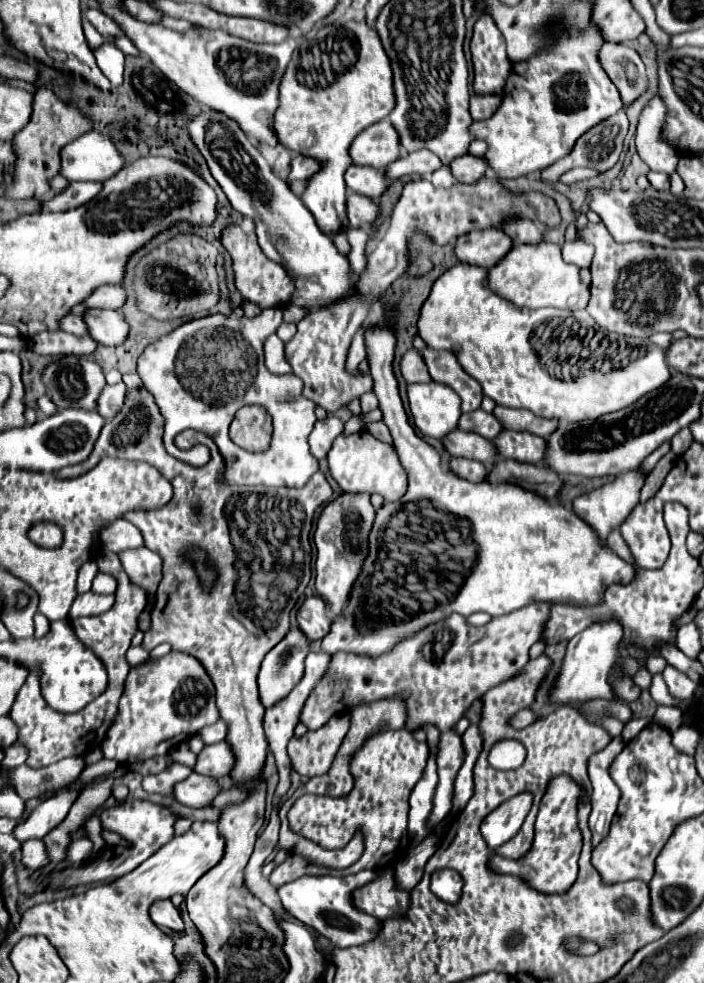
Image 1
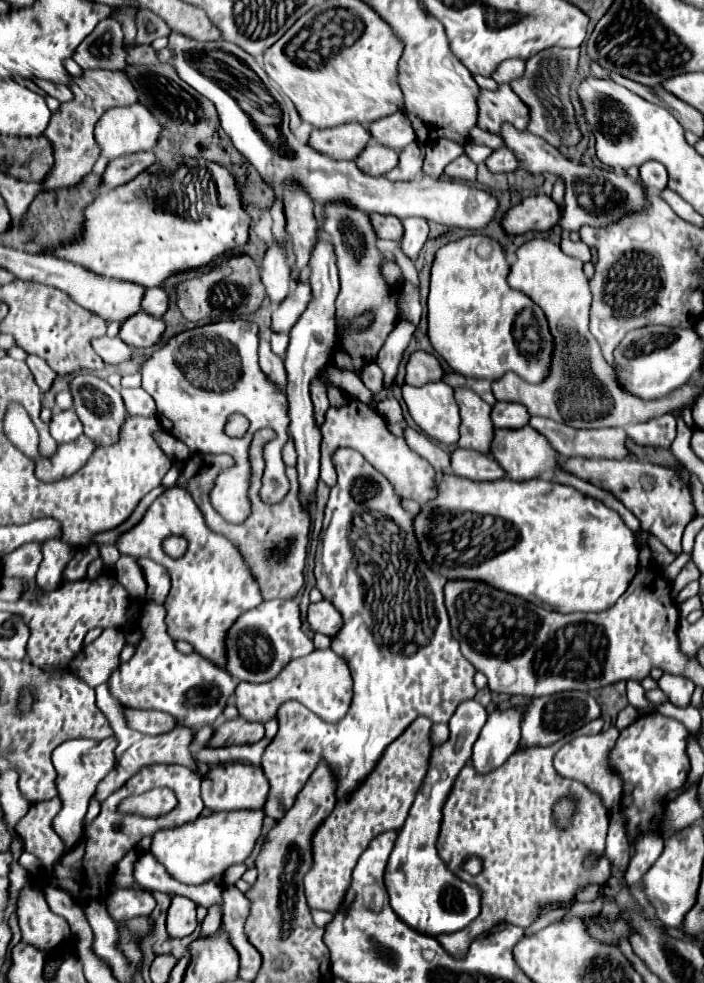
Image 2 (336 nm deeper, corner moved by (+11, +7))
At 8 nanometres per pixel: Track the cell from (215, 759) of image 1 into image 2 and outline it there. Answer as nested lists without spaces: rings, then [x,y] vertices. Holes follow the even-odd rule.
[[[244,718],[220,722],[208,740],[206,746],[212,748],[222,748],[222,746],[232,746],[232,744],[246,744],[246,742],[258,742],[264,738],[264,726],[256,722],[244,722]]]

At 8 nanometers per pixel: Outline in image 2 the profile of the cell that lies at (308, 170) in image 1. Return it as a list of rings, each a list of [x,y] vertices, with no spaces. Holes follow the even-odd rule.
[[[354,122],[328,130],[314,130],[308,138],[308,146],[334,160],[354,160],[364,150],[368,140],[368,130]]]

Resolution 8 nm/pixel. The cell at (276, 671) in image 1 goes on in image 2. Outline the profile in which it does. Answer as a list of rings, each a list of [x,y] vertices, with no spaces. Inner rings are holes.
[[[268,600],[256,606],[256,610],[248,610],[248,614],[242,614],[236,620],[236,626],[228,632],[228,672],[244,682],[266,682],[268,678],[274,678],[280,674],[280,670],[296,658],[302,658],[314,650],[312,640],[302,632],[300,624],[300,610],[294,600]]]

